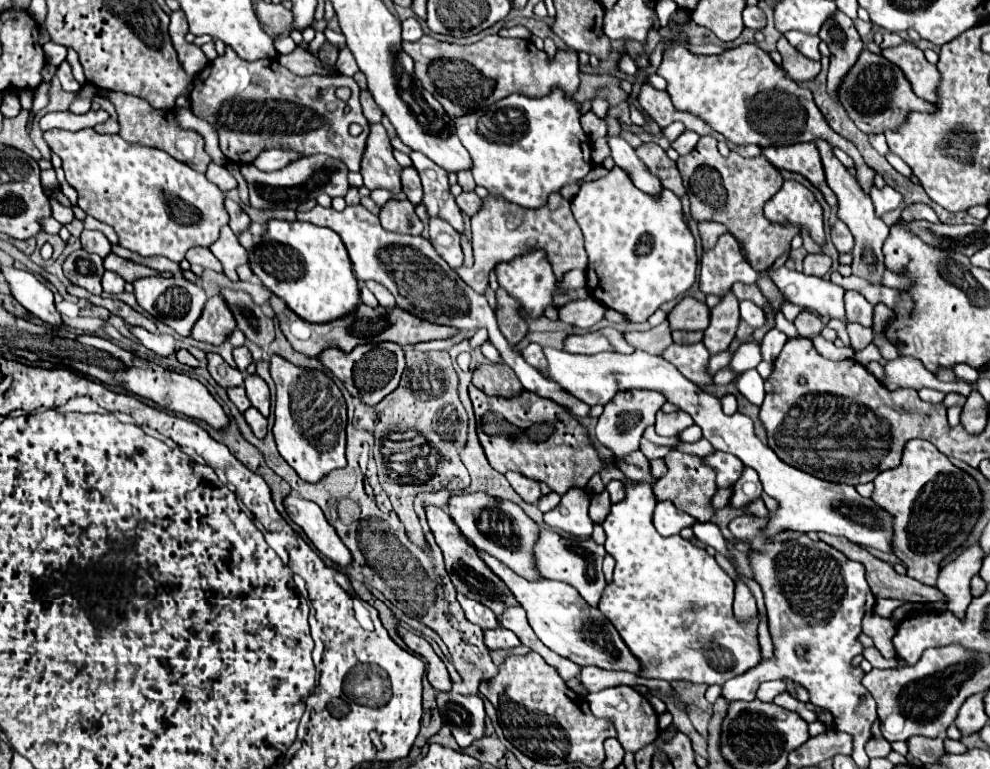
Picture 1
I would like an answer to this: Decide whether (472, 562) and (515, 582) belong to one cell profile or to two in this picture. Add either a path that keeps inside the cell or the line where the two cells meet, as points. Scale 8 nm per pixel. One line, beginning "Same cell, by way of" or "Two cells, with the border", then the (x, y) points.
Two cells, with the border (479, 551), (480, 557), (483, 557), (488, 567), (494, 573), (497, 573), (500, 579), (506, 582), (506, 585), (512, 590), (514, 597), (519, 602)

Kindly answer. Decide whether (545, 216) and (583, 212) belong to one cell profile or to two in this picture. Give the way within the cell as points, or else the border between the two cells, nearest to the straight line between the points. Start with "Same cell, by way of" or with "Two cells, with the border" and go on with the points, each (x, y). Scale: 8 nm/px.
Two cells, with the border (570, 200), (570, 208), (574, 219), (576, 219), (583, 233), (584, 247), (588, 254), (588, 266), (585, 270)

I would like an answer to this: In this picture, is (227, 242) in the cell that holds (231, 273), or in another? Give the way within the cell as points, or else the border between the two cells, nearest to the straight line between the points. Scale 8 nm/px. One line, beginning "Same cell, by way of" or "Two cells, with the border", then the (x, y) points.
Same cell, by way of (226, 258)

